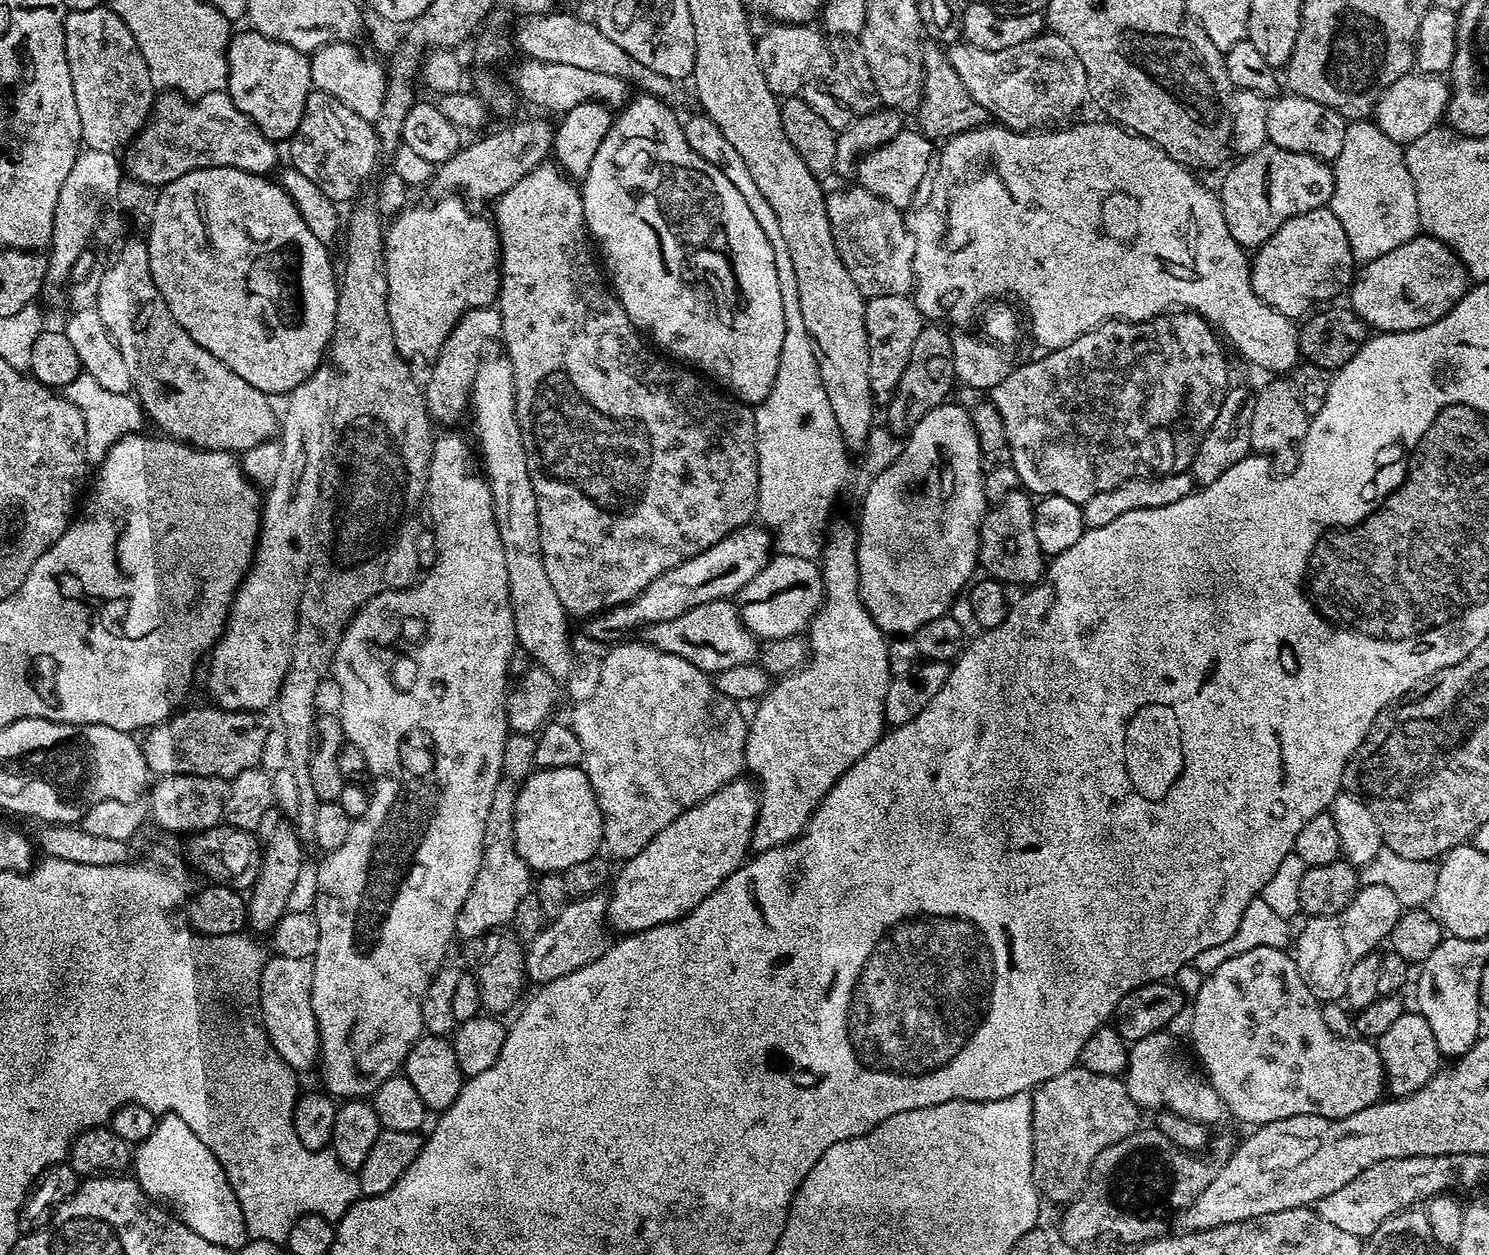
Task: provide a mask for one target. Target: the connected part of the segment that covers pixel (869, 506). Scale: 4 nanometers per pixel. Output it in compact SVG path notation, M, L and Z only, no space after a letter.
M945 402L930 410L907 433L899 458L879 469L864 492L856 533L860 601L885 634L911 634L926 626L926 622L945 615L956 597L969 587L972 571L977 571L980 524L990 503L984 493L986 465L980 461L980 436L968 412L971 411L957 402Z

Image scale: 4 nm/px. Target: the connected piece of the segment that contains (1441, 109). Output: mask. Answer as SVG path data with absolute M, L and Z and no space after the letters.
M1409 74L1389 84L1380 96L1374 113L1374 123L1396 144L1406 146L1414 138L1422 138L1445 119L1448 110L1450 84L1440 74Z

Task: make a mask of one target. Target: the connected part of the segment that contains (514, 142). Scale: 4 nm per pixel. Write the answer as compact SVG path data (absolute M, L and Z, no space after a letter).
M520 120L509 128L500 128L473 144L465 143L445 164L439 165L434 172L434 184L444 194L462 194L465 201L473 205L483 200L493 201L503 192L510 190L514 182L522 182L530 170L545 161L544 148L550 144L550 128L535 124L532 120Z

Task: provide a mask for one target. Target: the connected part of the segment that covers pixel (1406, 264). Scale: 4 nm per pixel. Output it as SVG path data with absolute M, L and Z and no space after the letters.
M1419 234L1359 269L1350 285L1350 307L1377 333L1413 332L1438 322L1469 287L1469 274L1455 252L1441 240Z

